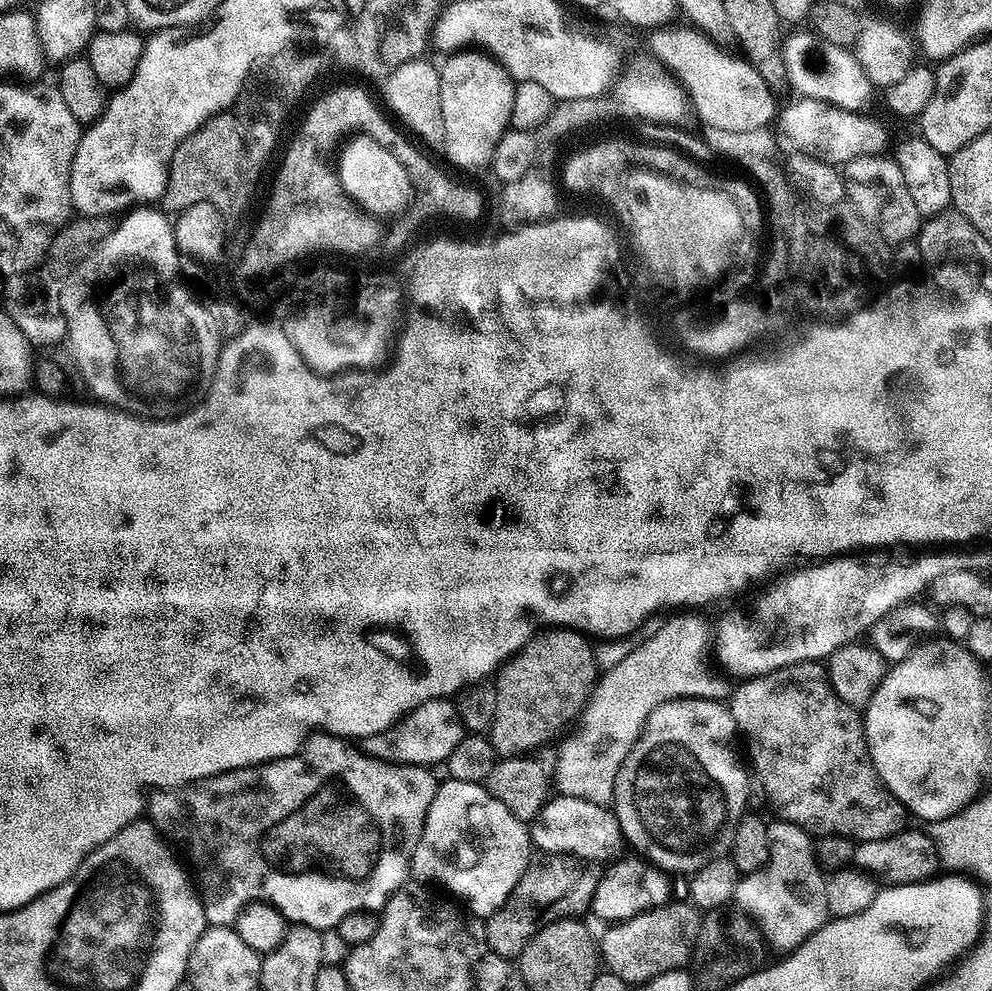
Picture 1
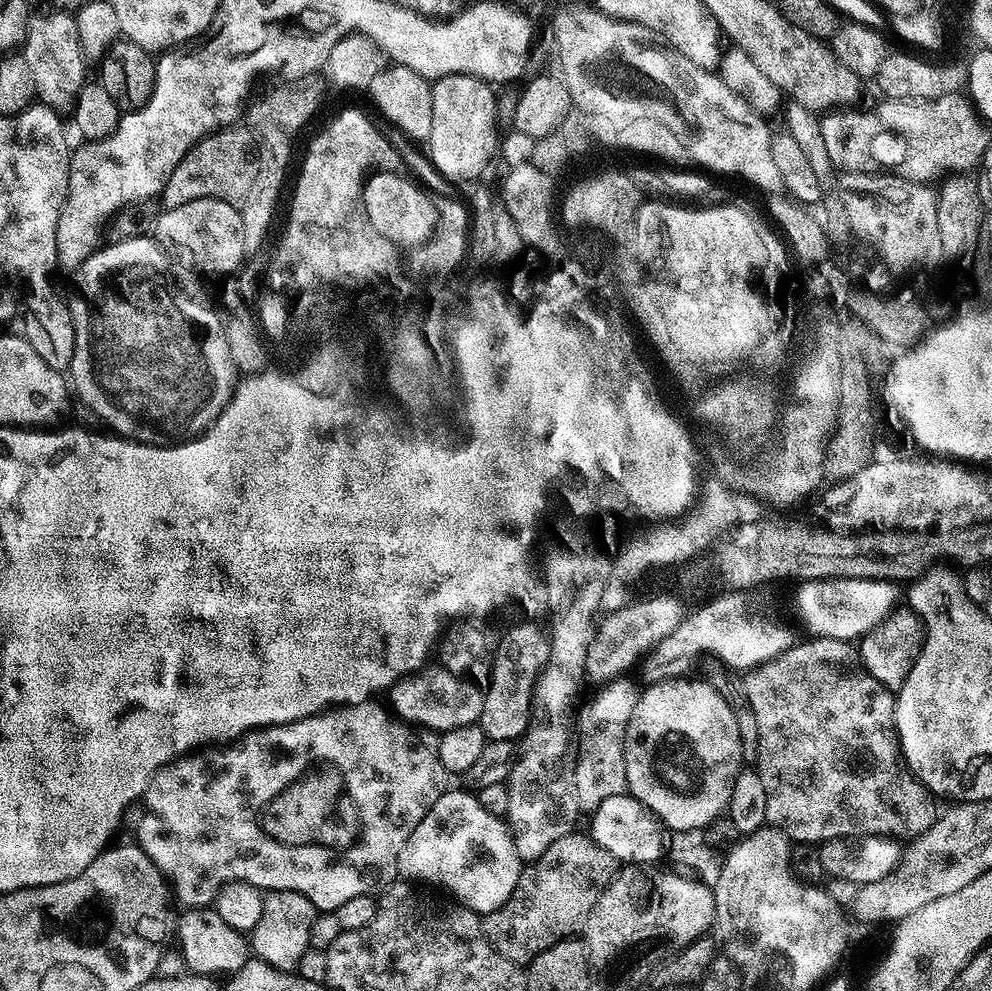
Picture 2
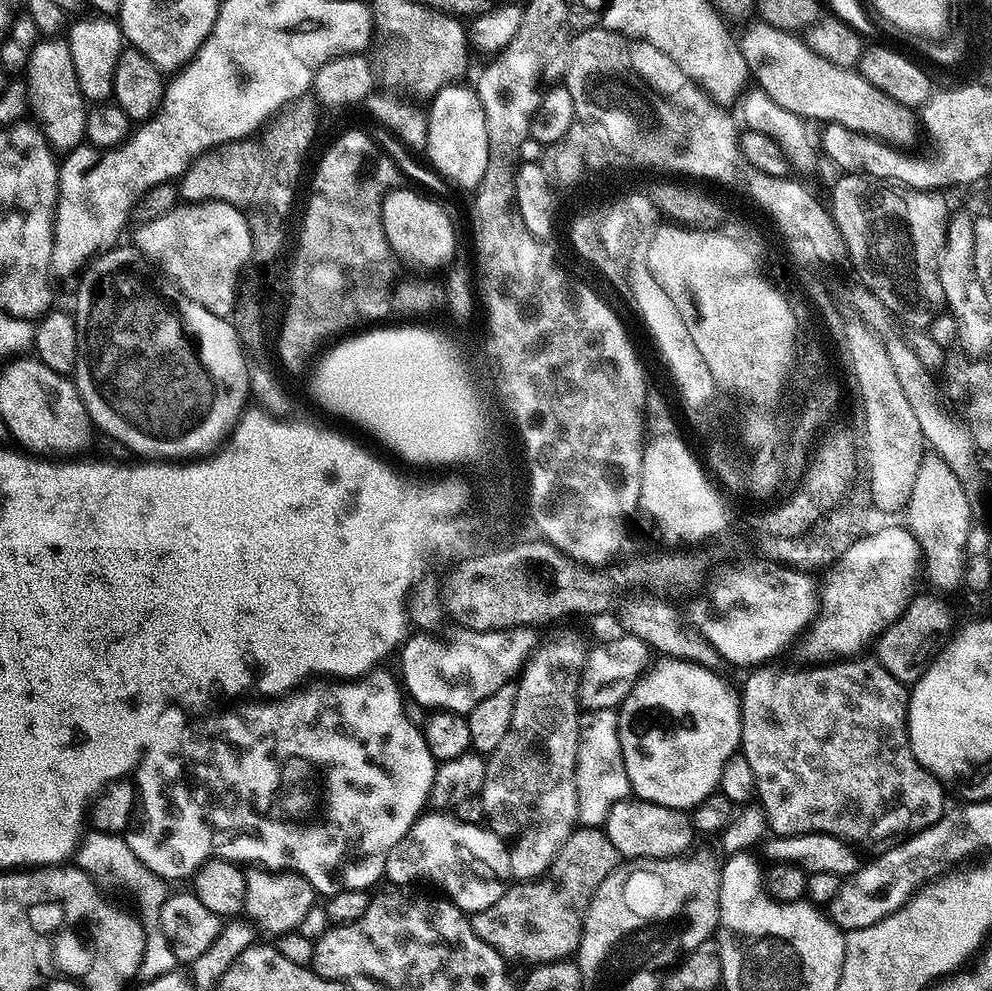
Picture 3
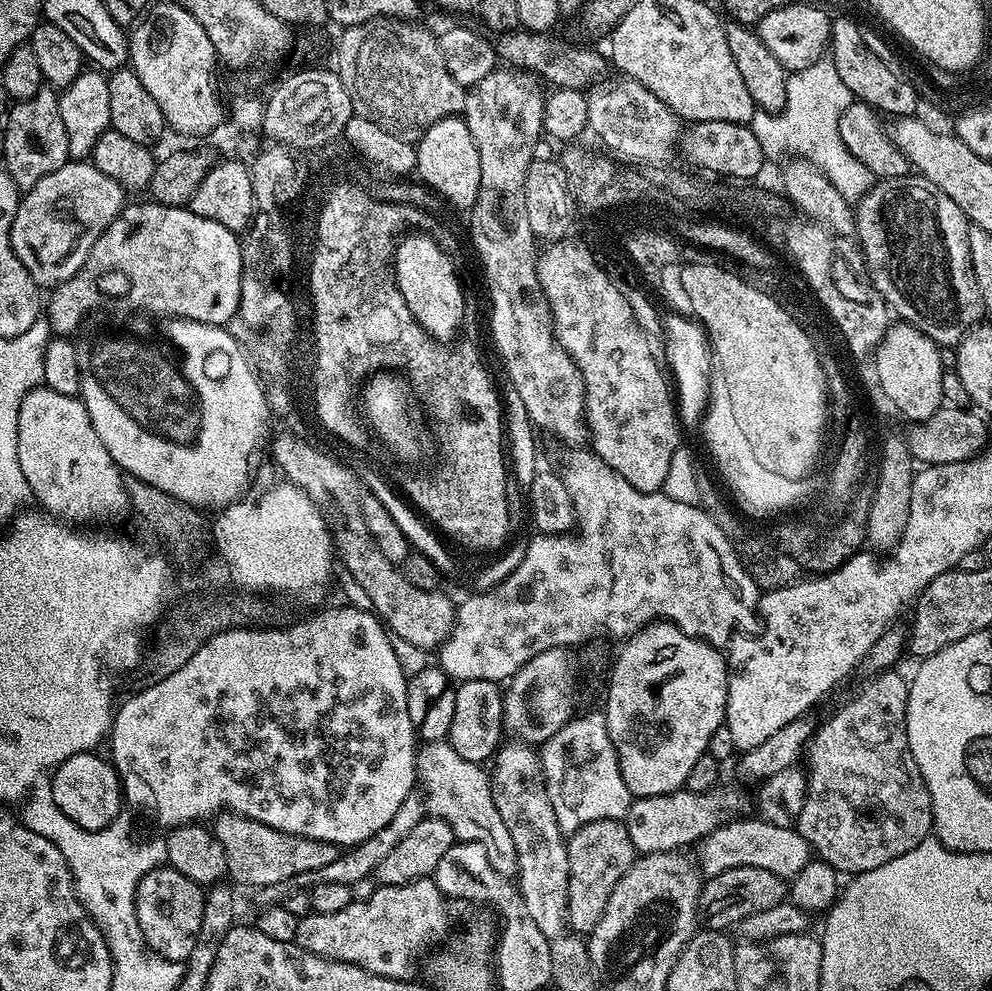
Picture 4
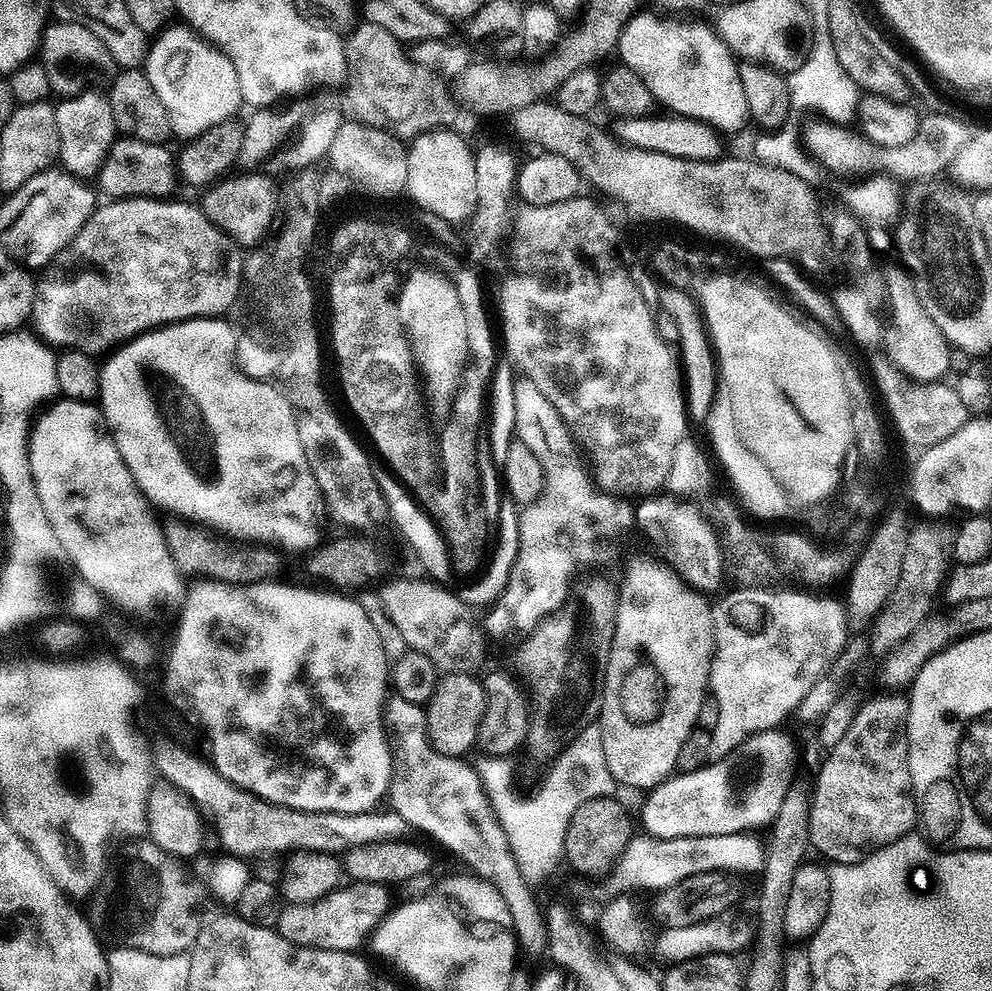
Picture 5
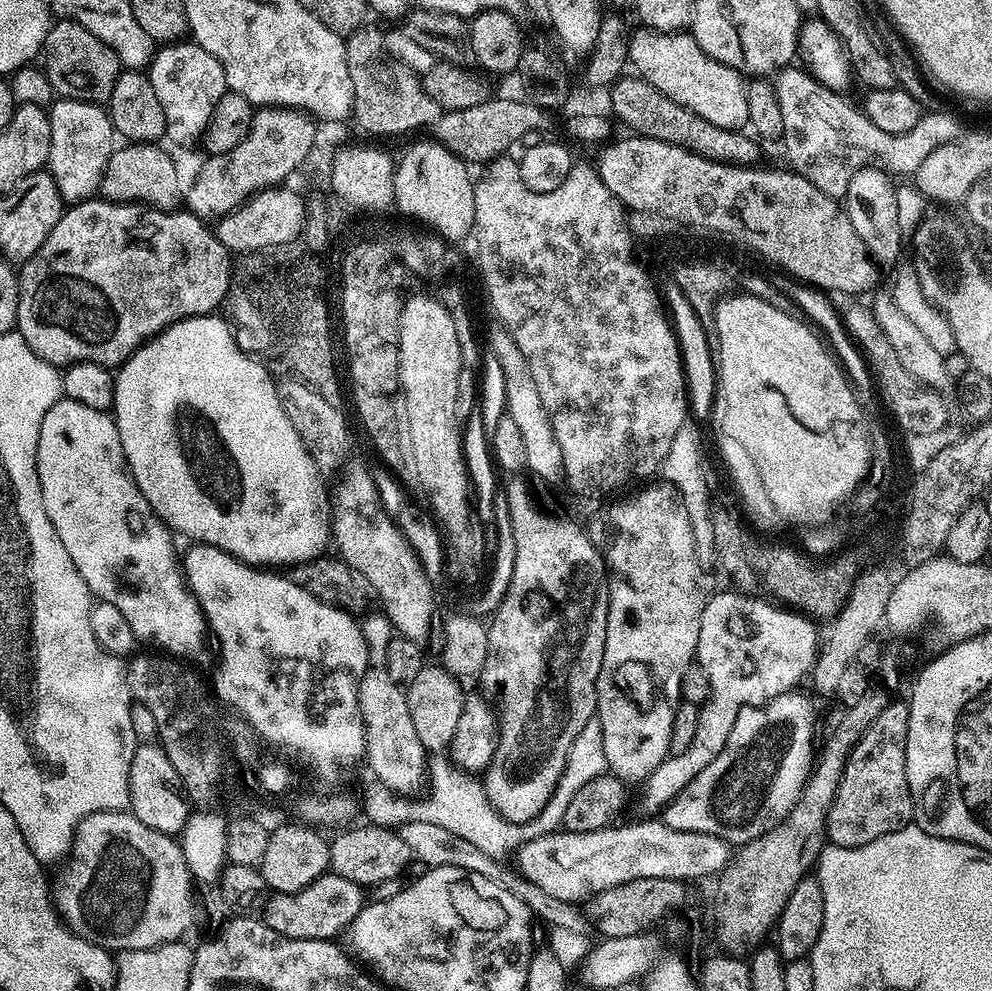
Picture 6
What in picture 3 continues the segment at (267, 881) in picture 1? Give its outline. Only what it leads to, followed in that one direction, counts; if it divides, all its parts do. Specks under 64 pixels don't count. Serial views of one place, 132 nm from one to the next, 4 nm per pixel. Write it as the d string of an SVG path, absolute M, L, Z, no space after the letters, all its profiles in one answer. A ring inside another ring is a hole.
M376 670L359 678L324 680L320 682L322 684L309 683L304 686L306 688L301 687L278 697L254 698L251 699L254 701L243 704L244 712L210 712L188 718L182 723L176 718L160 716L164 714L153 715L156 717L148 726L149 737L144 740L134 770L138 798L141 805L142 802L144 804L144 822L142 829L131 829L125 835L131 853L166 882L190 878L205 861L216 857L232 863L257 864L269 871L298 872L324 898L338 895L342 891L368 890L372 888L371 884L381 883L390 850L395 844L402 842L402 838L412 829L413 822L420 819L428 803L438 761L427 748L423 731L408 717L408 712L404 709L406 696L397 677L380 671Z

